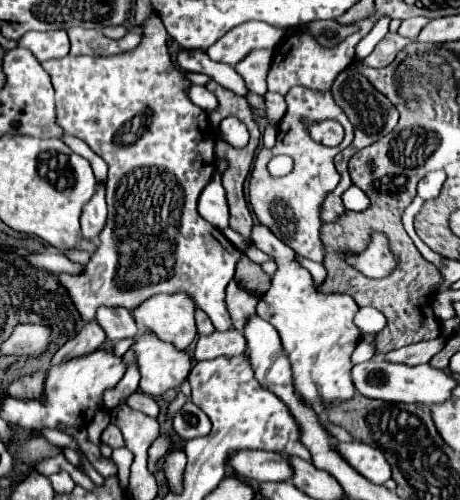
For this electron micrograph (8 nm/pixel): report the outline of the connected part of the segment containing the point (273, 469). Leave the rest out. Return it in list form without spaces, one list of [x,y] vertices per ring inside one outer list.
[[[243,450],[235,452],[229,464],[239,476],[255,482],[287,482],[293,476],[289,460],[277,452]]]

